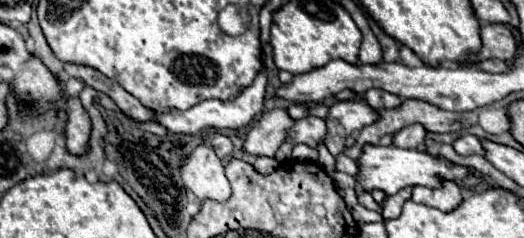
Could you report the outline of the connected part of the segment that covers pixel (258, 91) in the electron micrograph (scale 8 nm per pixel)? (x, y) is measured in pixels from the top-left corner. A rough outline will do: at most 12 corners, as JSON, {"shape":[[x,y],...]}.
{"shape":[[266,74],[234,100],[158,114],[176,134],[248,126],[264,108]]}

